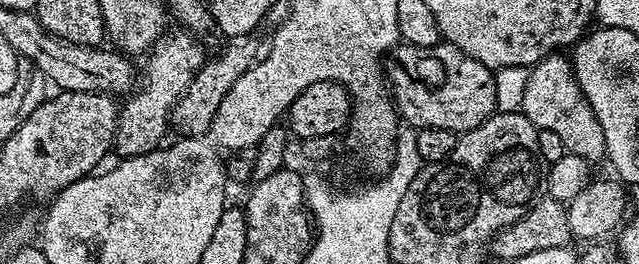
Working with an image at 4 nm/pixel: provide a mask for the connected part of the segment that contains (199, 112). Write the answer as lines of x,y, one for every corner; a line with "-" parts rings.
251,35
227,39
218,54
208,58
199,68
191,84
187,86
186,93
175,102
169,118
170,126
174,130
176,127
180,136
203,137
211,130
213,117
217,109
221,109
221,101
225,101
225,93
229,93
229,89
233,89
235,82
257,62
253,40

